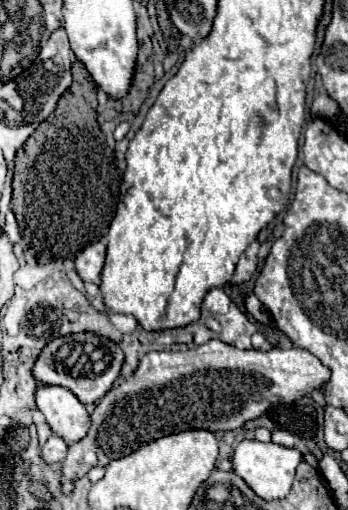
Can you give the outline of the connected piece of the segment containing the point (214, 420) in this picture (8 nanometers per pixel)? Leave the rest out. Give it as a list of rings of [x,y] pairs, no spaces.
[[[210,340],[198,348],[182,350],[182,352],[148,352],[134,374],[126,380],[120,380],[110,388],[110,392],[96,404],[92,412],[92,426],[88,434],[80,440],[70,444],[68,456],[62,462],[62,490],[66,494],[72,492],[72,482],[86,476],[86,472],[94,466],[106,466],[114,458],[128,456],[130,452],[142,448],[144,444],[158,440],[162,436],[184,432],[192,428],[204,428],[214,434],[228,432],[242,428],[248,420],[258,418],[274,404],[290,404],[302,396],[306,396],[310,390],[320,388],[324,382],[328,382],[330,370],[308,350],[302,348],[290,348],[290,350],[238,350],[232,344]]]

